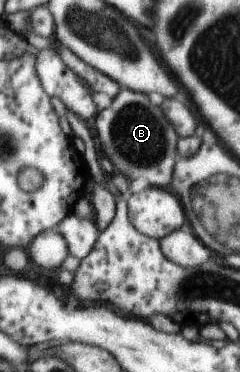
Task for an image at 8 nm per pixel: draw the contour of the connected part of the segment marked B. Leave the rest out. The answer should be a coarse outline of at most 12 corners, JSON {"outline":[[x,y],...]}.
{"outline":[[147,94],[96,116],[102,158],[169,188],[179,136]]}

